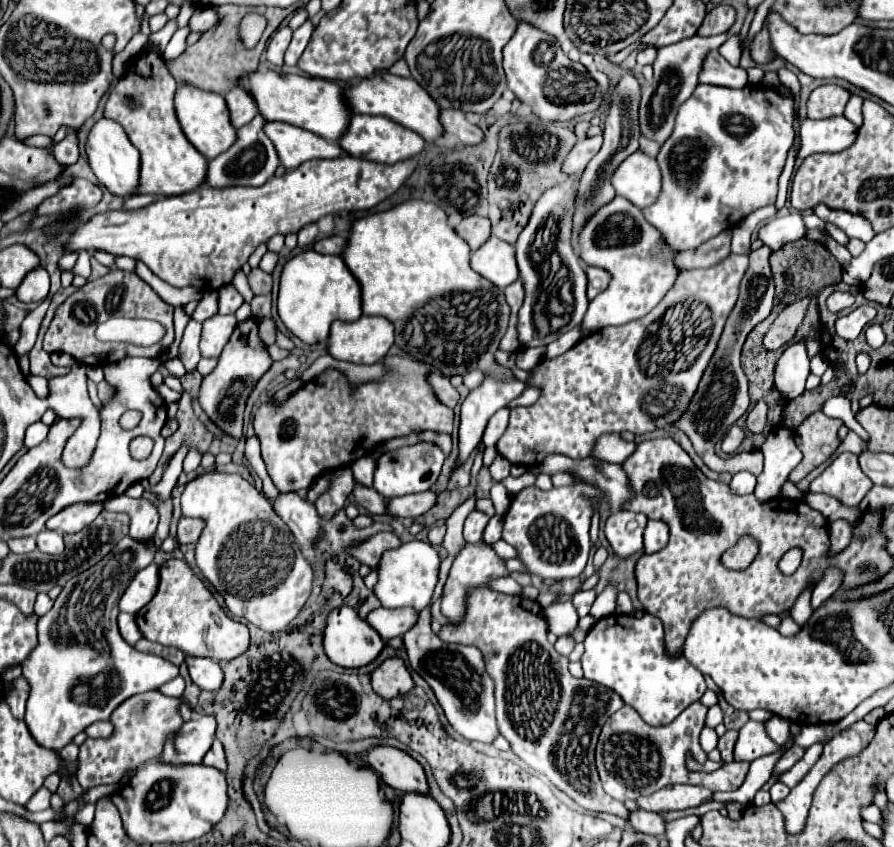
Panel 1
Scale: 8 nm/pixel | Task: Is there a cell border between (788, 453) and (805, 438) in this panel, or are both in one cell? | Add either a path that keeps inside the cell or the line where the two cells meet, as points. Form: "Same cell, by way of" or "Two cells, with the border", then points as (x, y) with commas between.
Two cells, with the border (788, 481), (788, 475), (792, 473), (793, 468), (804, 457), (802, 451), (798, 449), (796, 441), (794, 441), (794, 430)

